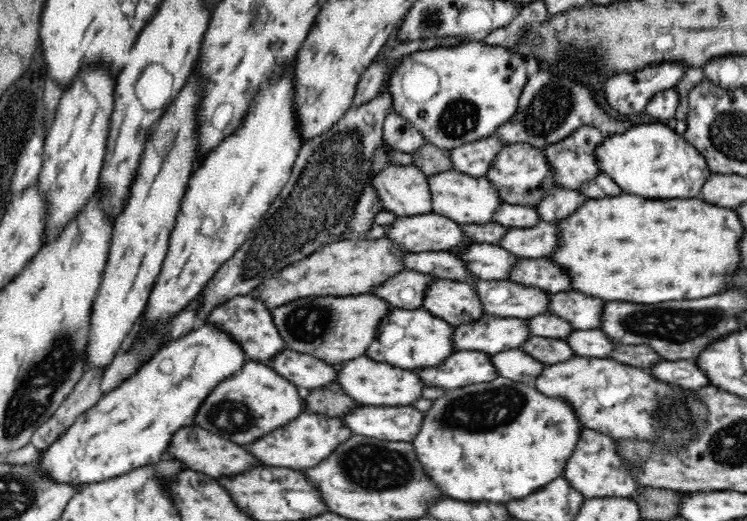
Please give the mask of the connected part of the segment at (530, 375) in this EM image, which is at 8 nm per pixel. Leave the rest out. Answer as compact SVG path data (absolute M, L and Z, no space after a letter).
M504 350L494 354L490 360L494 362L502 378L510 378L514 382L524 382L524 384L534 384L536 378L544 374L546 366L524 350Z

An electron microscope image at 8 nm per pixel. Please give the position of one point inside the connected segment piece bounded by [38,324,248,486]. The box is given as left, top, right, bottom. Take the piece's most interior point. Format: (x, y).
(133, 426)

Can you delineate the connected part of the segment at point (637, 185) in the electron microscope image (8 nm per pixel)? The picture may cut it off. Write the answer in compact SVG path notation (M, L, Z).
M642 120L624 134L604 138L596 150L596 162L604 174L608 174L624 194L652 198L652 200L688 200L700 198L702 186L712 176L704 154L692 146L682 134L670 128L666 122Z

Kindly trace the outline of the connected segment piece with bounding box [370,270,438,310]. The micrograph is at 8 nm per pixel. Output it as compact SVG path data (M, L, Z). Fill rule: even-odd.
M406 270L406 272L392 276L388 282L384 282L380 288L372 290L370 294L384 298L392 308L420 310L420 308L424 308L424 294L436 278L438 276L422 274L418 270Z

